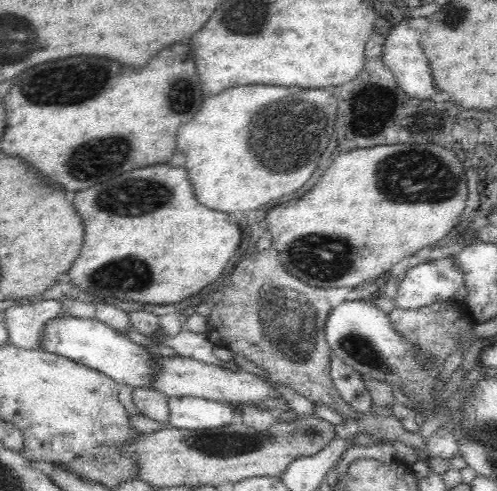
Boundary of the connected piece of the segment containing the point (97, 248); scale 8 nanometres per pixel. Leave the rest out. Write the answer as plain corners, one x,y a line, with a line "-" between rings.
158,164
158,166
144,166
144,168
138,168
134,172
120,174
114,180
108,180
104,184
98,184
94,188
88,188
88,190
78,192
74,196
74,208
82,216
86,236
83,238
84,246
82,246
82,252
80,252
80,256
76,257
69,270
71,283
77,286
80,291
96,294
96,297
103,298
107,301
121,299
144,304
176,304
176,302
194,295
196,292
200,292
204,286
213,284
217,278
220,278
220,274
224,272
224,268
230,262
230,258
236,254
236,250
240,246
241,236
240,228
238,228
240,222
236,222
234,214
212,210
210,207
200,204
195,197
192,183
189,181
188,172
186,172
184,166
174,168
174,166

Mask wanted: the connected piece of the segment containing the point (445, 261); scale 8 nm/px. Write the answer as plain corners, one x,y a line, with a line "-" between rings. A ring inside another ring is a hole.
457,255
416,264
397,282
396,307
418,309
434,302
447,302
463,284
464,271

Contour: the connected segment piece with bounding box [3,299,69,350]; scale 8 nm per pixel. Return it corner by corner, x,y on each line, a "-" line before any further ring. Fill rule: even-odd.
40,300
36,304
14,306
3,311
9,343
21,349
38,349
43,340
46,322
54,318
68,317
58,300

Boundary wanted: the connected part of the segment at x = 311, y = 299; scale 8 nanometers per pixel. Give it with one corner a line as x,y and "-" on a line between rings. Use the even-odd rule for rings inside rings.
268,248
256,252
235,264
230,282
223,289
224,297
216,304
207,320
207,337
211,345
227,347
238,357
253,362
268,372
268,379
288,386
306,399
329,406
343,418
356,418
358,425
366,428
374,440
393,440
419,451
419,458
432,468
425,440
418,433
404,430
394,415
378,416
372,413
356,413
334,388
329,376
329,363
333,352
323,336
326,318
332,306
325,290
306,284
286,272
279,261
277,250

